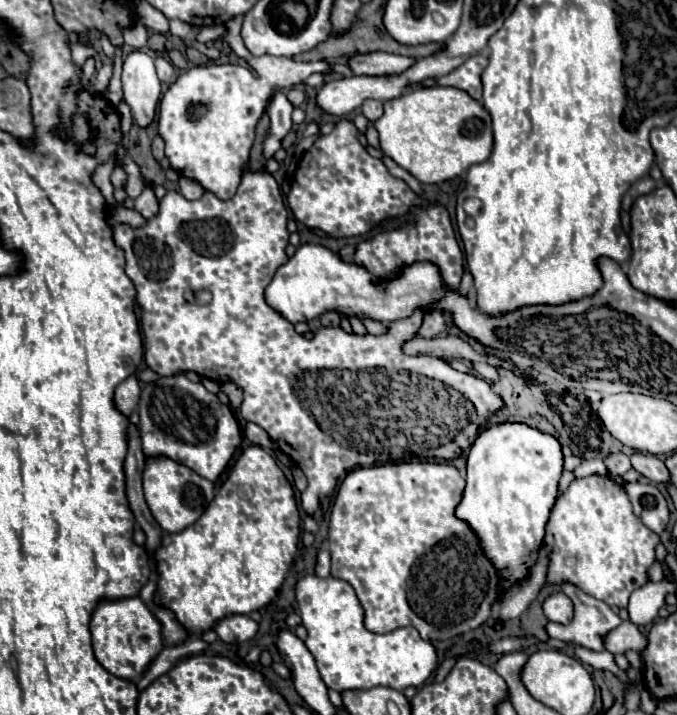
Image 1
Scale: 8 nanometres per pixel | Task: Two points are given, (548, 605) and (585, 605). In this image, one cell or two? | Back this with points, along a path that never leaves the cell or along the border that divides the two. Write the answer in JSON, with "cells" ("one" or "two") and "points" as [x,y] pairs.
{"cells":"two","points":[[550,623],[559,623],[567,625],[570,624],[571,620],[574,618],[573,601],[563,591],[560,591],[558,589]]}

